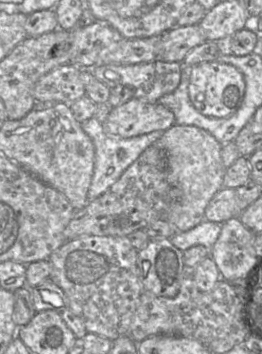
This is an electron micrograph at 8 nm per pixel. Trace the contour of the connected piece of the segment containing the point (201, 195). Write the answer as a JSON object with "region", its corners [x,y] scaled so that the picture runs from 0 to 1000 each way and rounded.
{"region":[[[664,350],[622,373],[599,412],[615,415],[637,441],[645,511],[672,540],[672,568],[637,599],[630,616],[683,655],[714,653],[763,633],[779,619],[782,590],[802,565],[851,531],[851,500],[866,475],[851,466],[847,410],[798,373],[748,356]]]}

